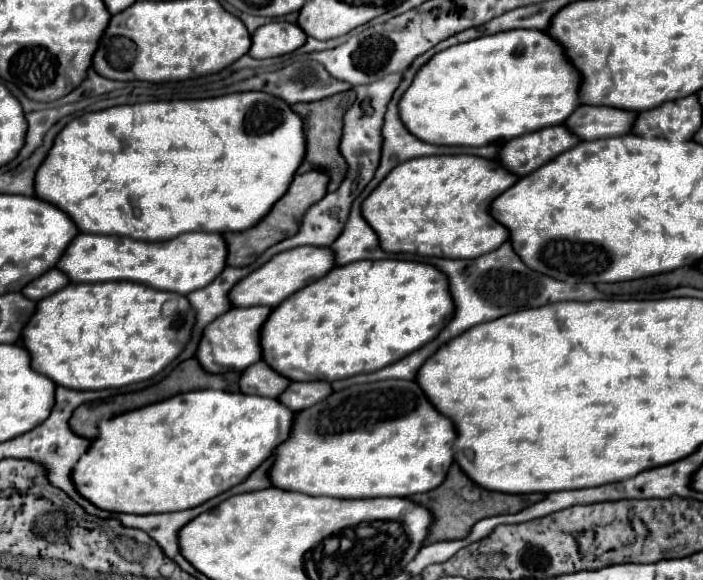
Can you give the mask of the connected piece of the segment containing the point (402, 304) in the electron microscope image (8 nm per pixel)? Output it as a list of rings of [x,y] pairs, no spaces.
[[[379,260],[335,266],[325,278],[295,292],[271,312],[261,330],[263,360],[273,370],[295,382],[335,382],[339,378],[375,372],[431,342],[443,326],[447,326],[447,318],[451,318],[453,312],[455,304],[447,290],[447,278],[443,278],[443,274],[431,264],[413,260]]]

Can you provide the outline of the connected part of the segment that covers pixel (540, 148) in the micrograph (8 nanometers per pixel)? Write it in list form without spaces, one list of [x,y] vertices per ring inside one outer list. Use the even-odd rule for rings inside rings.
[[[563,124],[549,126],[509,140],[499,154],[499,162],[513,174],[527,176],[571,146],[577,146],[579,140],[581,138],[567,134],[567,130],[563,130]]]

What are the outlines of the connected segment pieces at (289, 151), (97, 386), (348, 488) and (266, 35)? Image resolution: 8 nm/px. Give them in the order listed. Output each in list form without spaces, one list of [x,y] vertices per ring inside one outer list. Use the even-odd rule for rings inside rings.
[[[233,92],[217,98],[205,98],[205,100],[157,100],[157,102],[143,102],[143,104],[131,104],[131,106],[115,106],[101,112],[87,112],[79,118],[73,118],[55,138],[53,148],[49,150],[47,158],[37,170],[35,176],[35,196],[43,198],[45,202],[51,202],[53,206],[59,206],[65,214],[73,218],[77,228],[81,232],[89,234],[111,234],[111,236],[129,236],[133,240],[169,240],[185,232],[201,230],[201,232],[241,232],[251,226],[255,226],[267,212],[273,208],[273,204],[283,198],[283,194],[289,190],[293,176],[301,162],[305,160],[305,132],[303,132],[303,120],[301,116],[281,98],[267,94],[267,92]],[[119,166],[191,166],[191,170],[119,170]]]
[[[95,282],[67,284],[63,290],[43,298],[23,334],[37,372],[73,390],[103,390],[121,388],[159,374],[183,352],[185,344],[191,340],[193,326],[195,310],[183,294],[155,290],[139,282]],[[167,300],[177,302],[177,310],[171,316],[163,316],[163,304]]]
[[[381,380],[373,384],[349,386],[333,392],[327,400],[303,410],[291,436],[275,450],[275,464],[269,472],[273,486],[311,496],[335,498],[377,498],[377,496],[413,496],[443,484],[453,464],[455,424],[439,414],[427,400],[417,382]]]
[[[269,22],[257,28],[251,36],[249,56],[253,58],[273,58],[297,50],[305,42],[307,34],[289,22]]]

